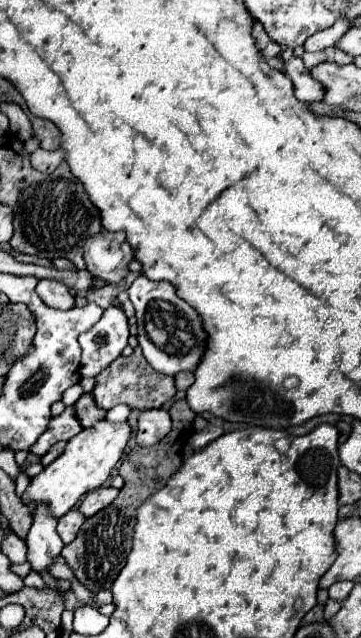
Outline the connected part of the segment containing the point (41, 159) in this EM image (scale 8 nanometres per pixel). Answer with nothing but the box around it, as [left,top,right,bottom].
[30,149,64,173]

